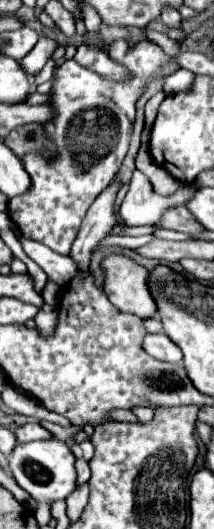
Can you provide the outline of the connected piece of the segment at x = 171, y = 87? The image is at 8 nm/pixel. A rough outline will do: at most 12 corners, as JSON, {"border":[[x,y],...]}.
{"border":[[179,69],[163,81],[163,93],[175,95],[193,83],[193,73]]}

